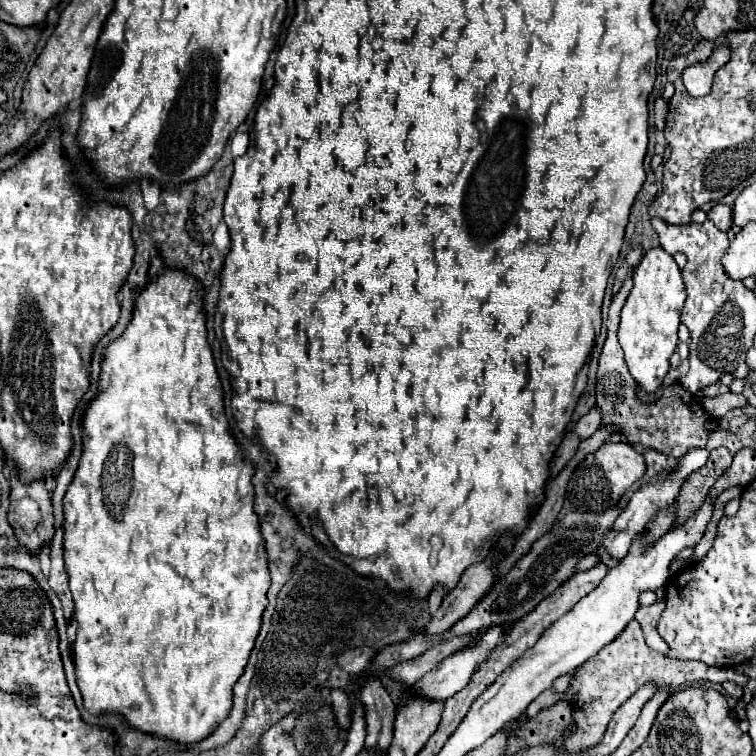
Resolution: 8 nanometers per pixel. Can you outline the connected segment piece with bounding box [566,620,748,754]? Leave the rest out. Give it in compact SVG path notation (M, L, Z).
M632 620L614 642L604 646L600 650L600 654L596 654L594 658L590 658L586 664L582 664L578 668L572 688L570 688L570 690L578 692L578 696L574 700L576 730L570 732L566 738L566 752L578 754L584 748L596 746L604 738L604 732L606 732L608 722L612 720L614 712L634 694L634 690L638 690L638 686L642 686L642 682L658 682L658 686L666 686L666 682L670 682L670 686L678 686L678 690L680 690L682 684L690 684L696 680L710 680L714 684L732 680L743 687L748 681L748 677L736 673L732 668L722 668L722 666L712 668L712 666L706 666L704 662L666 658L664 654L658 654L646 646L640 624L636 620Z

